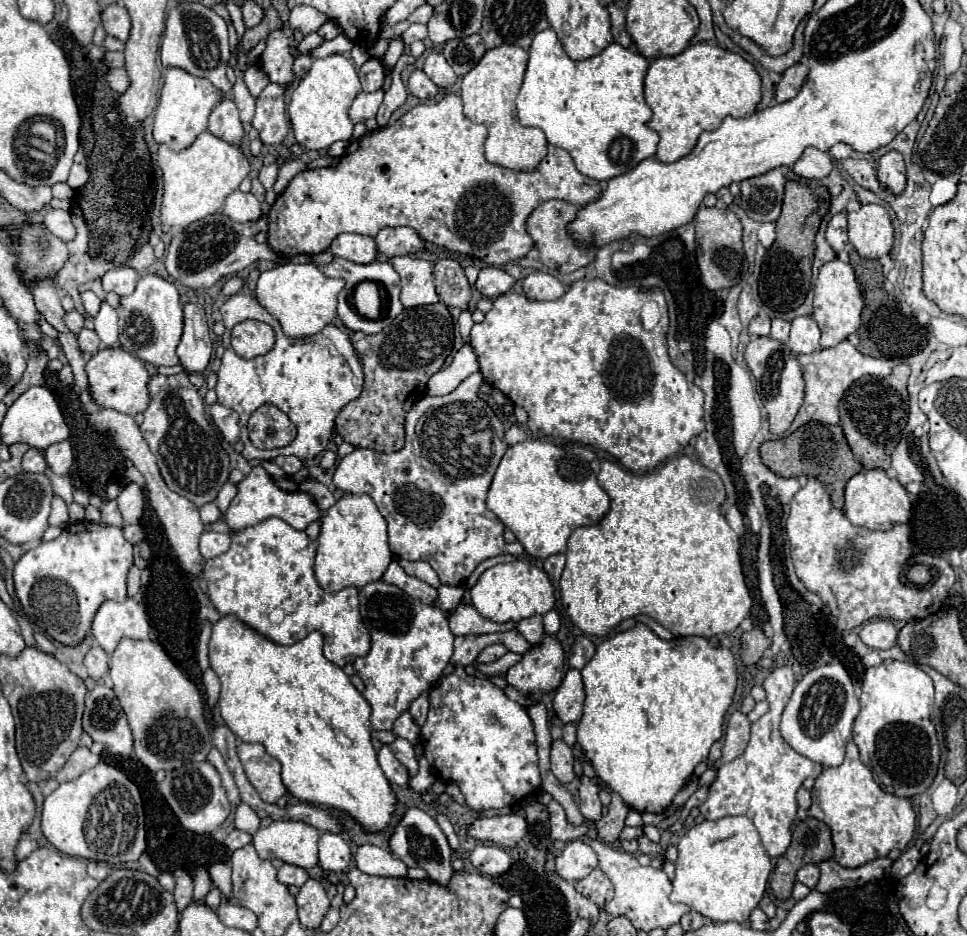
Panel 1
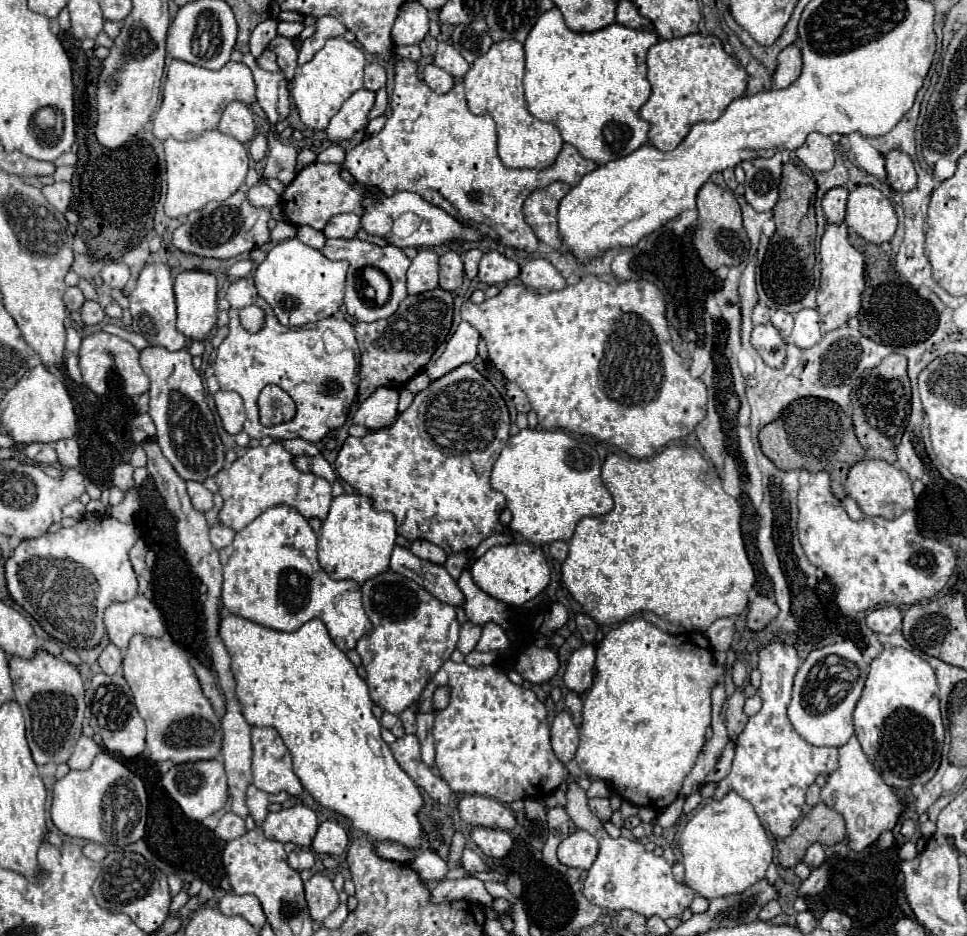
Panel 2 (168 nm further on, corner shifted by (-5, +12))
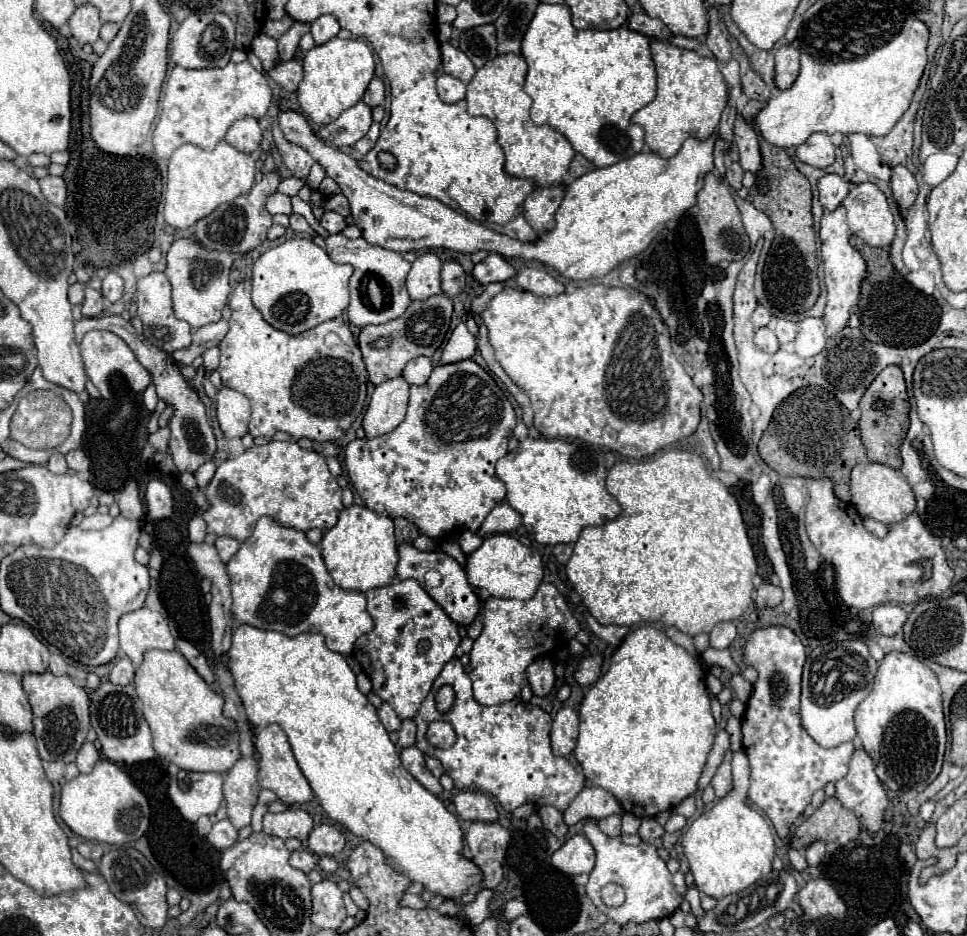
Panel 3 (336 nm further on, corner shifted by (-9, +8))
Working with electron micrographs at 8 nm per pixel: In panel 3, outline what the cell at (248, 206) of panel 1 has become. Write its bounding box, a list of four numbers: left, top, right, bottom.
[267,192,291,214]

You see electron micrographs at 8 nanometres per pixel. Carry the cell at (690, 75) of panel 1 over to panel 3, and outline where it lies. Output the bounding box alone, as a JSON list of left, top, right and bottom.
[631,40,729,158]

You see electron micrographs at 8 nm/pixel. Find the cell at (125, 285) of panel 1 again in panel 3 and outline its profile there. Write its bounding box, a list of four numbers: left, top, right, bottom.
[101,272,123,302]

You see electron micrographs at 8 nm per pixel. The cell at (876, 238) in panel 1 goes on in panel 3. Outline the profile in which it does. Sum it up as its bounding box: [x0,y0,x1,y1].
[843,182,895,246]

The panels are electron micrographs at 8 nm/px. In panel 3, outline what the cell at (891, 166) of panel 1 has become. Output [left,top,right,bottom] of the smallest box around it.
[891,164,917,208]

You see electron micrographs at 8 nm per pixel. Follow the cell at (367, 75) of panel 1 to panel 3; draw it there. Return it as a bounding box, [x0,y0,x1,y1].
[363,76,385,108]

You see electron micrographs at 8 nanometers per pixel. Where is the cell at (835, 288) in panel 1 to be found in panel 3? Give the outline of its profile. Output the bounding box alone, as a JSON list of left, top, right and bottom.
[821,208,865,336]

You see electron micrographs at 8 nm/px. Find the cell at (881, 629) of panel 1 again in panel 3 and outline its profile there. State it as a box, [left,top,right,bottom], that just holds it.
[873,604,907,636]

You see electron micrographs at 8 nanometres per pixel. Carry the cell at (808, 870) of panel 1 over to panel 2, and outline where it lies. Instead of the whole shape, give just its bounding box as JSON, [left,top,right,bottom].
[803,844,825,870]

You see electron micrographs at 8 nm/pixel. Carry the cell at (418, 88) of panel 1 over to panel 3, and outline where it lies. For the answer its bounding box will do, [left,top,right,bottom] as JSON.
[437,74,465,104]

